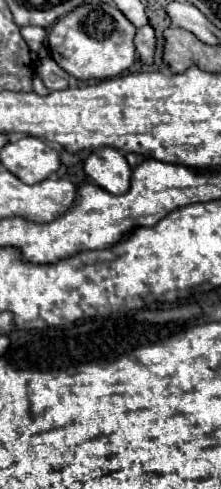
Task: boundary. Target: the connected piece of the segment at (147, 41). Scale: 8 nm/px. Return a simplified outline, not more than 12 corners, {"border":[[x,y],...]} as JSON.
{"border":[[151,25],[137,29],[135,47],[141,63],[153,63],[155,31]]}

